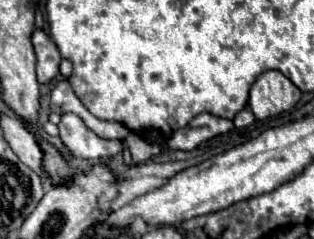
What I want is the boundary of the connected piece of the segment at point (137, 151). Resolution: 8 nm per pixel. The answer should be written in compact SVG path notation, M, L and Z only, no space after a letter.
M130 134L130 136L126 138L126 146L128 146L130 154L132 154L134 164L142 164L142 162L146 162L150 156L154 156L154 154L160 152L160 146L158 146L158 144L146 142L144 138L138 138L136 134Z

